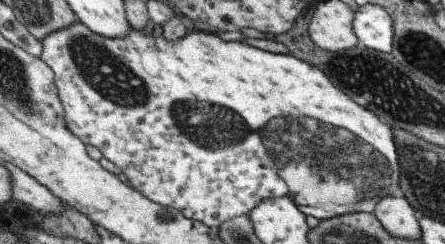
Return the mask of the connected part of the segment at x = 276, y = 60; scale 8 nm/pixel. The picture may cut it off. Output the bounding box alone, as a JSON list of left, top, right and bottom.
[38,20,399,227]

